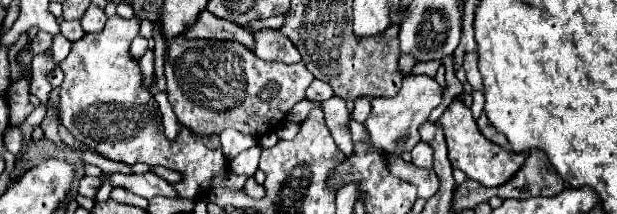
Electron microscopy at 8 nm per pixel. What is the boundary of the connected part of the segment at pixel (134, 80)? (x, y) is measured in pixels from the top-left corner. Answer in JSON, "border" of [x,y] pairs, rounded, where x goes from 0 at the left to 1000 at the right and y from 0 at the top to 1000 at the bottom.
{"border":[[[178,75],[169,140],[156,159],[136,159],[130,187],[117,196],[113,252],[107,280],[97,290],[97,318],[104,336],[104,383],[97,411],[97,570],[110,598],[110,617],[133,664],[143,701],[188,757],[204,757],[204,766],[259,766],[276,794],[285,794],[295,813],[292,850],[282,850],[282,888],[288,925],[324,925],[340,897],[344,879],[344,832],[347,822],[363,822],[370,804],[370,748],[360,729],[357,654],[353,636],[314,636],[308,626],[308,598],[292,579],[292,617],[285,654],[272,654],[266,626],[263,589],[263,542],[256,523],[256,477],[243,439],[243,421],[233,402],[233,364],[224,308],[224,280],[211,262],[207,215],[211,196],[224,168],[227,131],[227,84],[211,84],[201,93],[194,75]]]}

